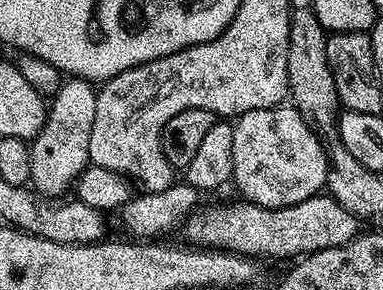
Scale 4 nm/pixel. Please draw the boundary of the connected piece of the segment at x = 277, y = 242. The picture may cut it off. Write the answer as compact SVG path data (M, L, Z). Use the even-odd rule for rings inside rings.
M319 194L304 202L283 208L262 208L258 204L237 202L218 204L215 208L199 207L184 221L185 243L199 248L220 248L239 252L241 256L266 260L286 260L289 256L335 248L359 235L360 220L340 206L329 194Z

